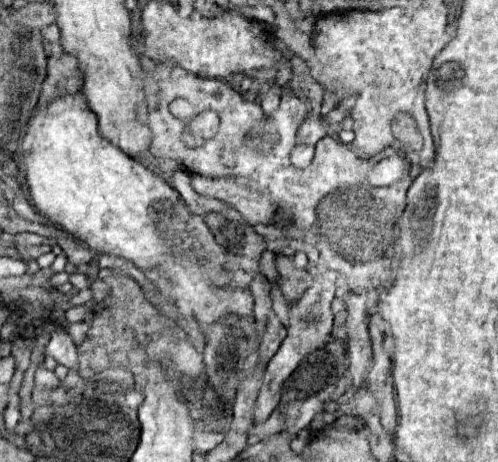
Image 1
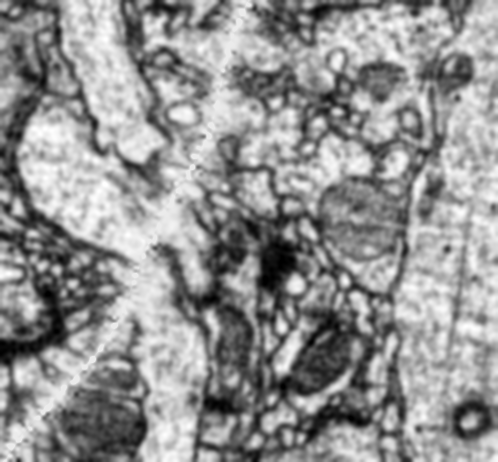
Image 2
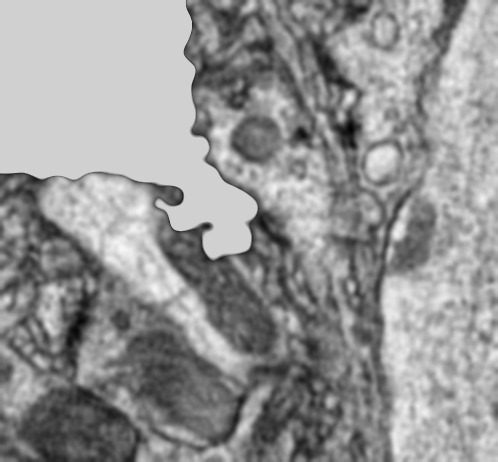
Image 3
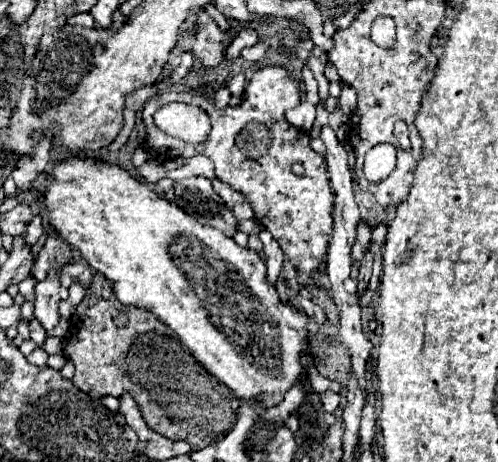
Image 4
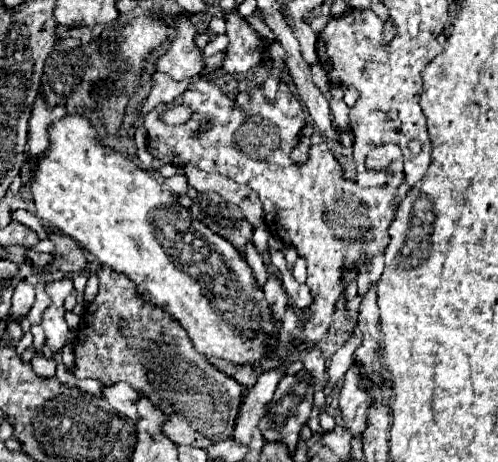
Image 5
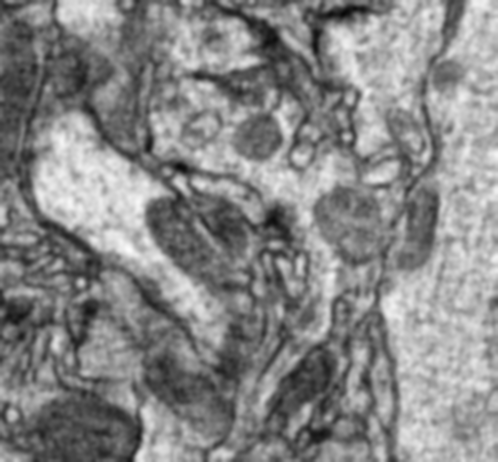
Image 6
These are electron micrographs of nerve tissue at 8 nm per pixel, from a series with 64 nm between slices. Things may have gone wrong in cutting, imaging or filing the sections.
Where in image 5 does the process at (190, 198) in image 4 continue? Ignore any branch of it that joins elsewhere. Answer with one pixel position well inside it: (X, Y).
(225, 219)

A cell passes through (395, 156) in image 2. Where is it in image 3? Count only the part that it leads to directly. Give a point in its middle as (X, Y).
(389, 79)

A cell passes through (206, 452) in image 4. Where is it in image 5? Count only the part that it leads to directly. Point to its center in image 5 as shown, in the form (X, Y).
(232, 451)

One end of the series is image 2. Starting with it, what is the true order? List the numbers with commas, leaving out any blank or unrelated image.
2, 1, 6, 5, 3, 4

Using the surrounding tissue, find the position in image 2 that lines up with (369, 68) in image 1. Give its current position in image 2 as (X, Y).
(372, 62)

